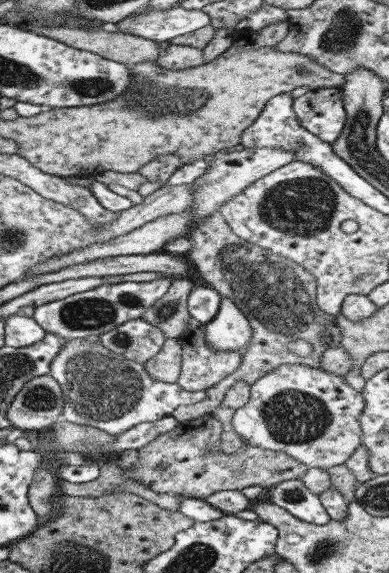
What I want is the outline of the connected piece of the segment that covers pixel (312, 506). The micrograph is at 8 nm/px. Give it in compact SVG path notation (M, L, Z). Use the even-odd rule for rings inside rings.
M300 479L277 483L270 490L271 501L285 508L297 519L315 525L324 525L329 522L330 515L326 512L319 496L311 493Z

